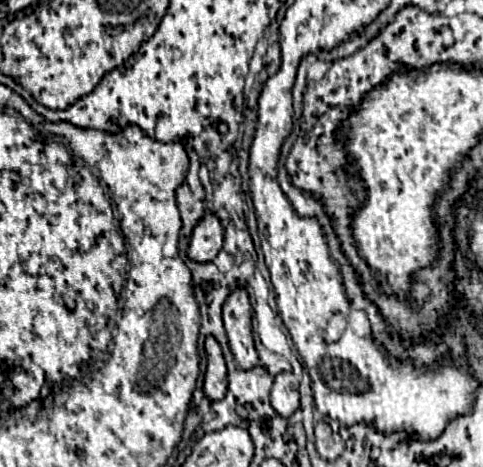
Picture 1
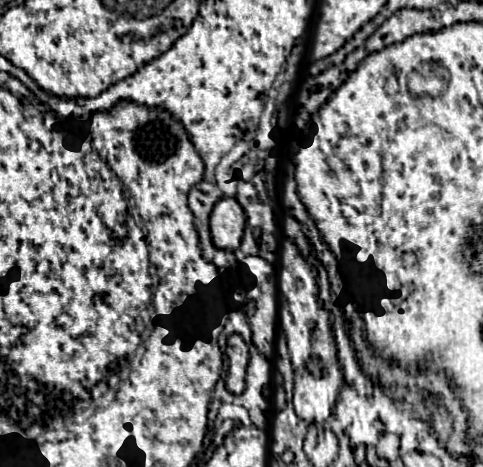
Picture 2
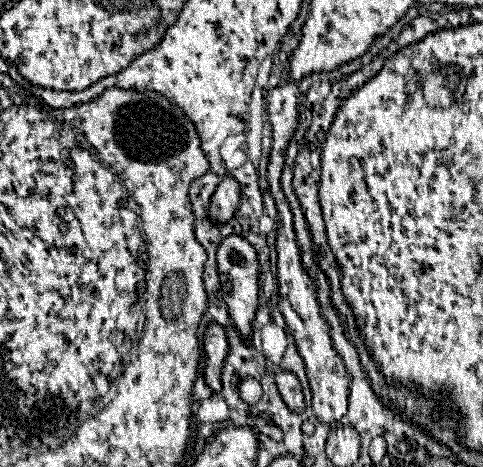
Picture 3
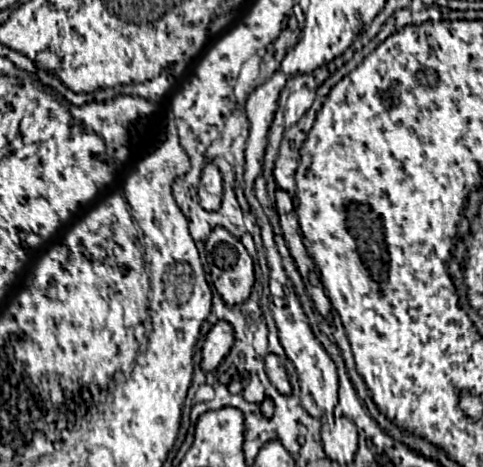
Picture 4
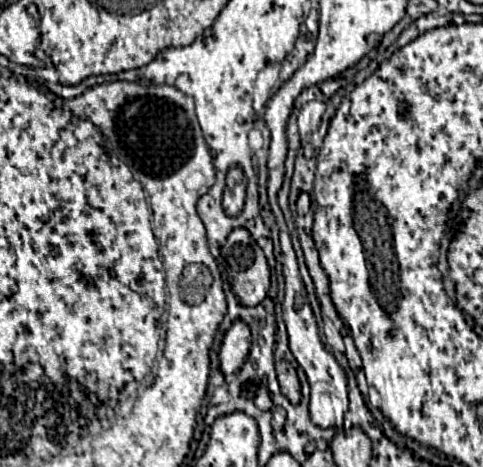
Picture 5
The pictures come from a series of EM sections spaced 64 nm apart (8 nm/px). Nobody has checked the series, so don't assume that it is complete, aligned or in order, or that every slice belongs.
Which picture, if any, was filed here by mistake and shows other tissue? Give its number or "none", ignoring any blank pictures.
none

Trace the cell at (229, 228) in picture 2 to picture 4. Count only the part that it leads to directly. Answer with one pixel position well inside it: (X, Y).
(211, 190)

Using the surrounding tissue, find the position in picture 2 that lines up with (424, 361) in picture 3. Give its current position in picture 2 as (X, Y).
(411, 358)

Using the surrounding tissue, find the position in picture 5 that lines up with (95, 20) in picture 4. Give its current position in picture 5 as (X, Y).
(83, 19)

